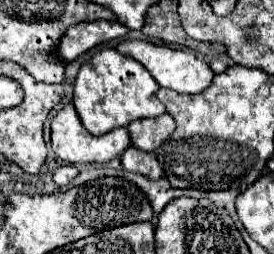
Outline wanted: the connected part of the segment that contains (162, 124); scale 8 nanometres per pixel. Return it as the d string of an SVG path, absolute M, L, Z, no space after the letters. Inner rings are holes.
M164 113L160 117L144 117L128 125L132 145L142 151L156 151L162 141L166 141L174 133L174 129L176 121L170 117L170 113Z

